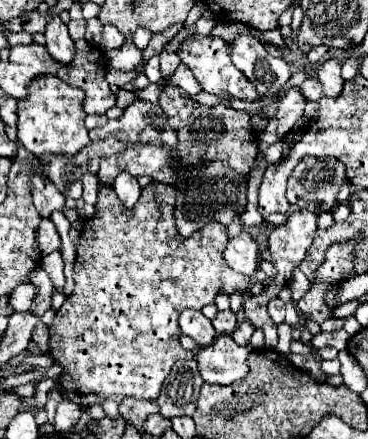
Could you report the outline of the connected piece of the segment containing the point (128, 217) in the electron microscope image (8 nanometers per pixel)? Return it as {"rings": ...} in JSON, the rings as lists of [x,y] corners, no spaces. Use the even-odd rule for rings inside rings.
{"rings":[[[151,182],[143,188],[137,206],[129,210],[119,202],[111,186],[99,188],[99,200],[95,204],[97,214],[87,220],[77,244],[73,274],[75,290],[57,310],[49,330],[49,354],[67,370],[59,378],[59,390],[81,408],[103,404],[107,398],[121,402],[125,396],[155,400],[171,366],[177,360],[195,358],[191,350],[185,350],[179,344],[179,314],[185,308],[201,310],[203,306],[213,304],[219,294],[245,294],[249,290],[251,278],[233,272],[223,260],[223,248],[229,242],[227,226],[211,220],[189,238],[181,238],[173,214],[175,198],[173,186]]]}

